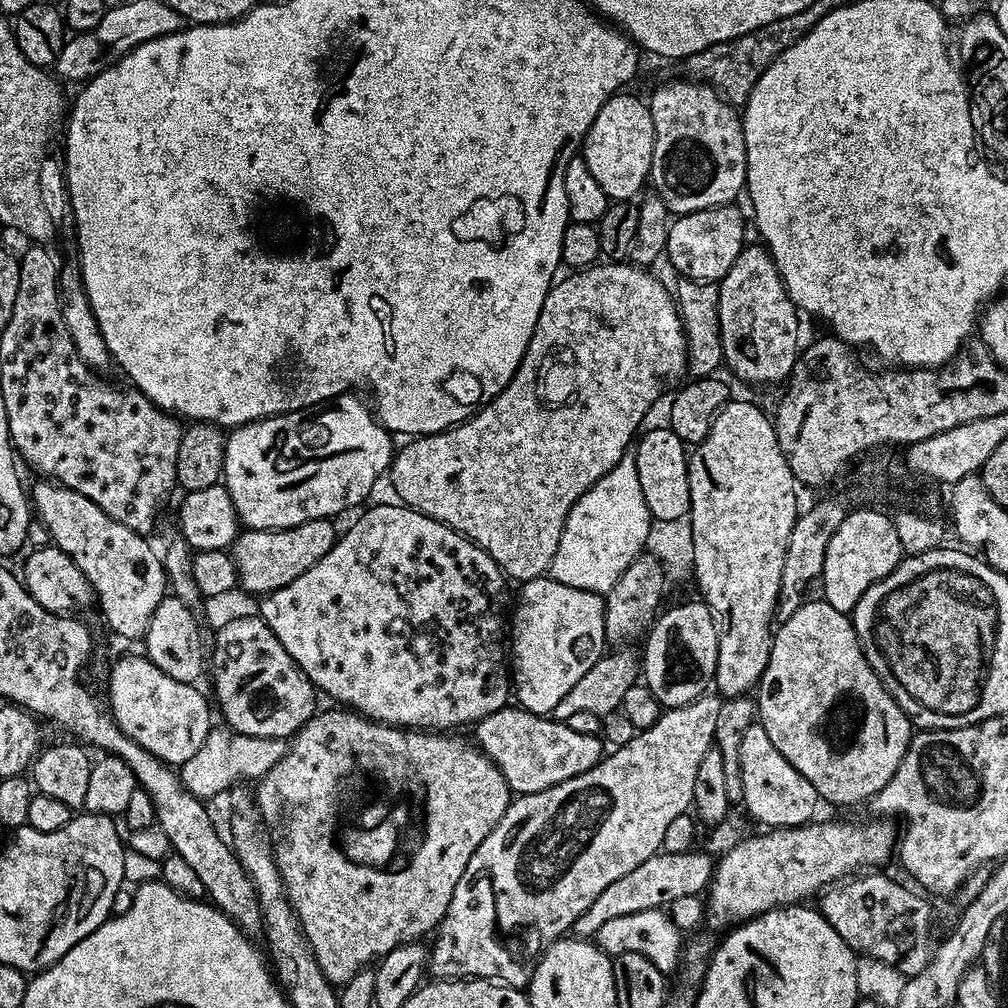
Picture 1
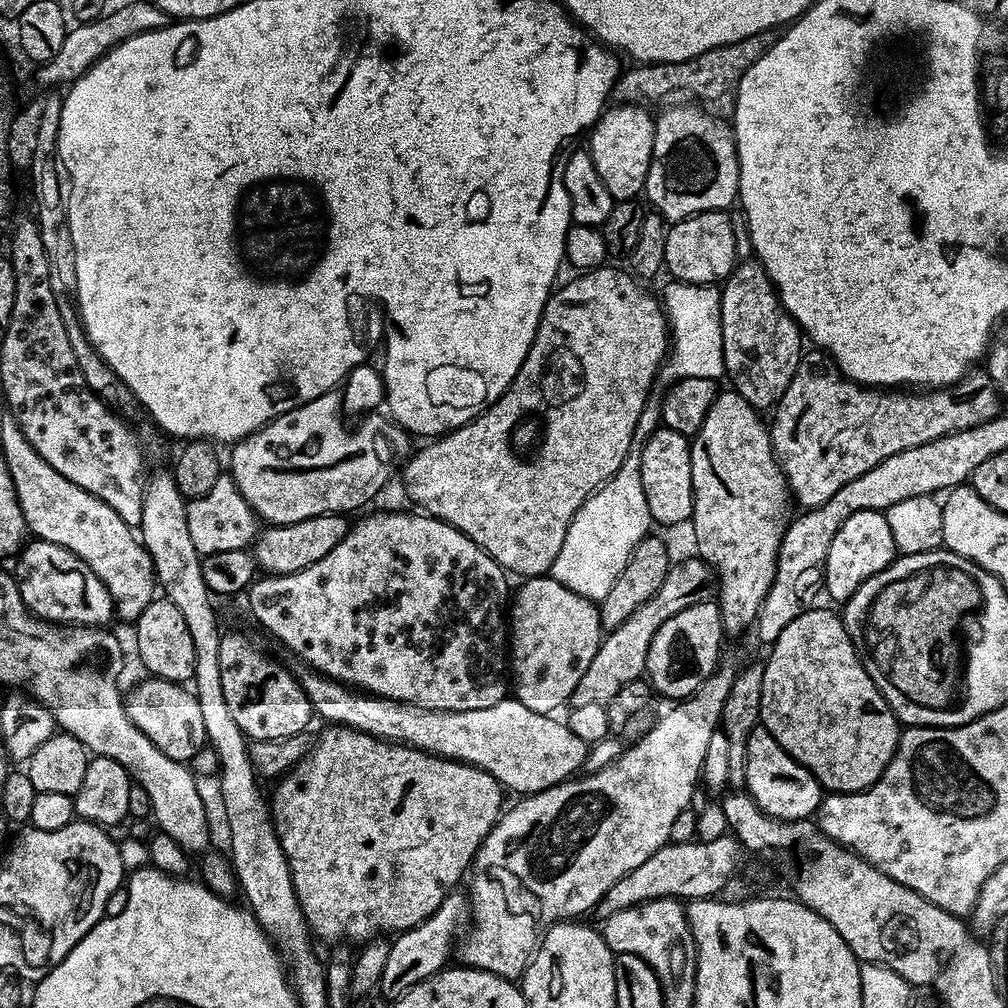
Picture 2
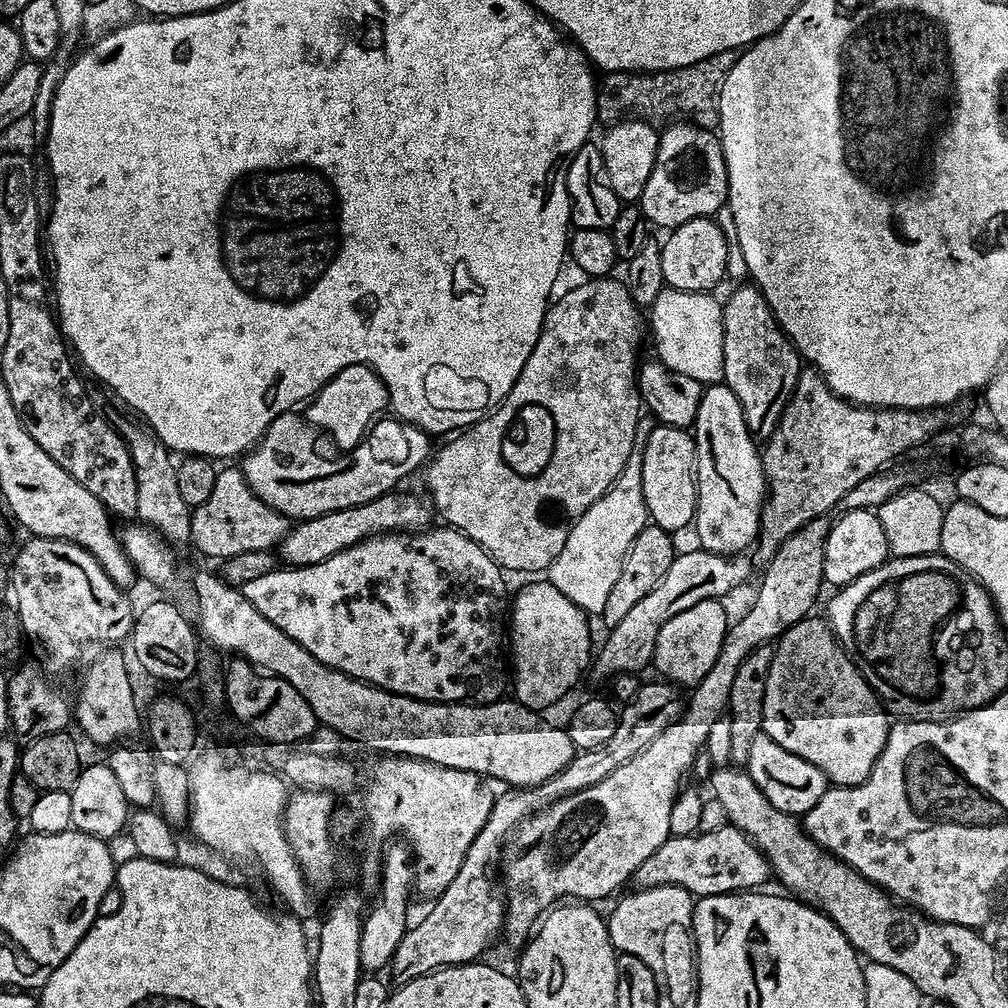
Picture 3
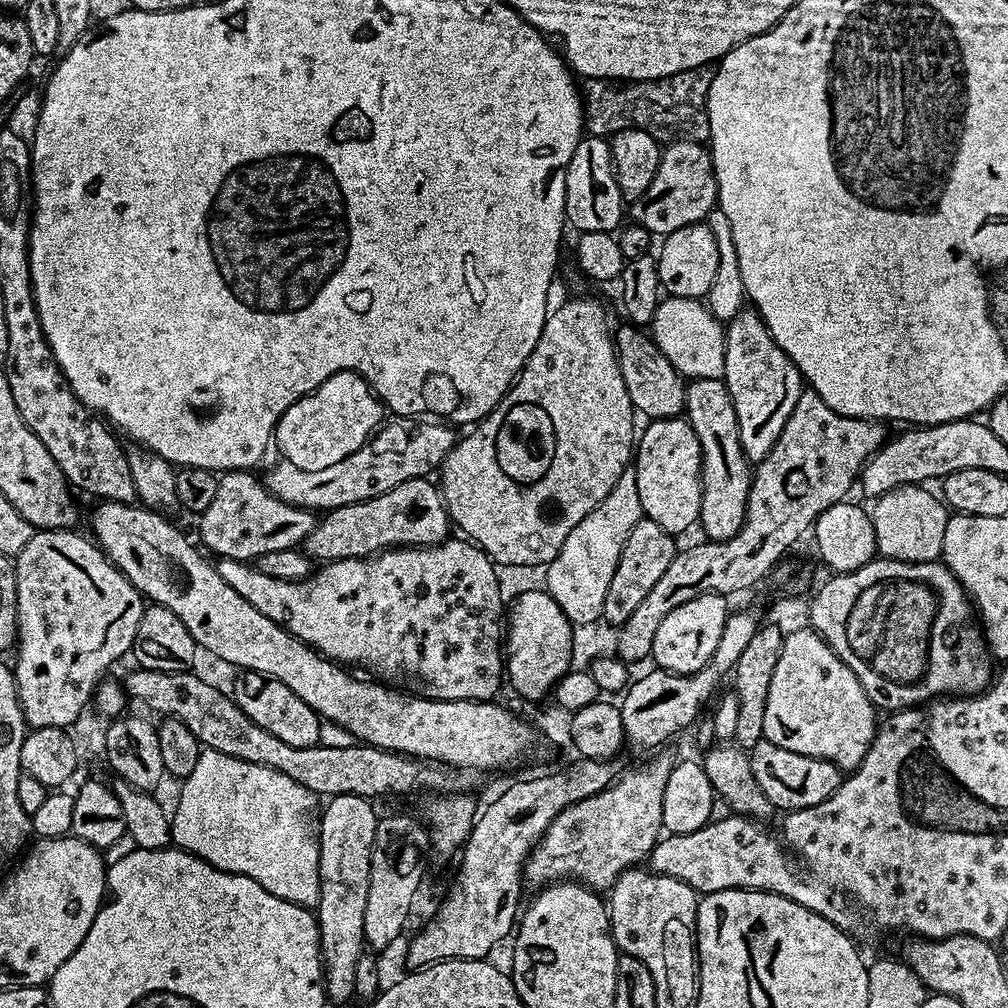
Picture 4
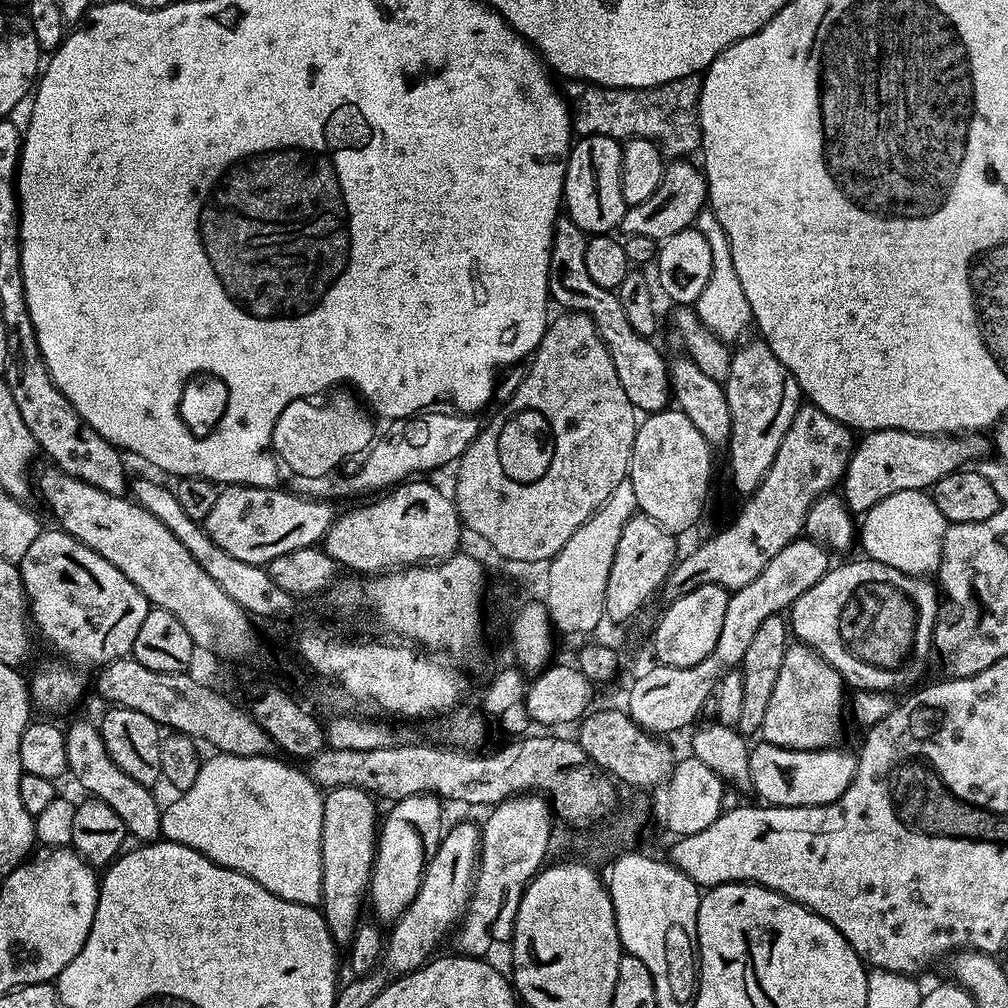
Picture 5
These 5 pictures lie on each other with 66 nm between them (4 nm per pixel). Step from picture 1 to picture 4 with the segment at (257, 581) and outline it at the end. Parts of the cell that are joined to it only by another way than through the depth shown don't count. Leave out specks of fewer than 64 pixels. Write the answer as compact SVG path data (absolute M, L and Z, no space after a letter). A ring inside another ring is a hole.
M431 479L407 480L386 494L371 496L360 504L329 508L317 519L302 550L313 562L375 556L389 548L425 548L449 539L450 521L444 497Z

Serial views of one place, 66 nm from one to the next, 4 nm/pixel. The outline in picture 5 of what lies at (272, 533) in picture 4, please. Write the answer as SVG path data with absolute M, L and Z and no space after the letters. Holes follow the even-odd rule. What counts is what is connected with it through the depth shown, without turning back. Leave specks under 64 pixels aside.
M229 484L220 488L218 502L210 509L202 527L226 554L247 564L266 566L278 554L319 545L334 523L327 499L309 498L295 491L283 492L283 487L259 488L245 484Z

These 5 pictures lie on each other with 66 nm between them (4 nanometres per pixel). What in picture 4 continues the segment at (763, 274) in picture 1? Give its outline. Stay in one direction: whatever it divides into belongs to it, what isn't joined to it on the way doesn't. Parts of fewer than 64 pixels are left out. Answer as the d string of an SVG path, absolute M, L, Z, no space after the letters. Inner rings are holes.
M741 310L733 320L727 321L723 381L734 402L734 414L738 414L738 438L742 442L744 456L749 462L764 460L766 454L774 450L774 442L778 442L778 434L782 434L782 426L786 426L786 418L790 418L794 402L798 402L802 391L802 377L794 362L790 362L790 358L782 350L782 346L774 342L770 330L755 310Z

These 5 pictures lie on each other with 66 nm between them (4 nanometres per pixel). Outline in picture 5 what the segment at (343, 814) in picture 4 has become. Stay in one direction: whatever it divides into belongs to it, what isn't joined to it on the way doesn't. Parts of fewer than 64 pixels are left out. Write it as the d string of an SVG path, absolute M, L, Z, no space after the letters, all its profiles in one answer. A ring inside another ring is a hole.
M336 787L325 793L323 804L322 826L322 884L320 909L327 922L331 936L337 945L346 946L351 943L361 918L360 910L366 902L368 884L372 876L372 864L376 851L376 837L378 835L378 812L376 816L375 799L371 793L362 791L360 787Z

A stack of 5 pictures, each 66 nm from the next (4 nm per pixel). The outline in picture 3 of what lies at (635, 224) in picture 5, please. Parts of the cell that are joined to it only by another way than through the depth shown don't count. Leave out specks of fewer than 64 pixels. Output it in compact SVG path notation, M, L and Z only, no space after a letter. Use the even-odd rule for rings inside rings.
M672 122L660 132L654 170L650 170L650 182L646 182L646 190L642 190L638 201L640 213L649 225L656 227L657 224L663 230L671 230L694 218L715 217L727 205L726 158L722 154L719 135L715 131L707 132L708 130L707 127L691 122Z

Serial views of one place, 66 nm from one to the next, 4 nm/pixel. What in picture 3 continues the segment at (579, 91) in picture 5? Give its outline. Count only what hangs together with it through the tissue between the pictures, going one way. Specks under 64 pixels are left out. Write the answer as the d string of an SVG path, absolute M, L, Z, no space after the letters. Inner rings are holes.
M729 50L722 54L714 54L710 58L702 58L702 62L694 62L690 66L682 66L665 72L610 72L599 77L596 85L596 118L597 121L611 126L622 120L644 120L653 126L664 126L677 118L690 118L691 123L707 125L707 120L715 121L716 101L720 91L720 83L726 78L730 66L735 62L737 53Z

